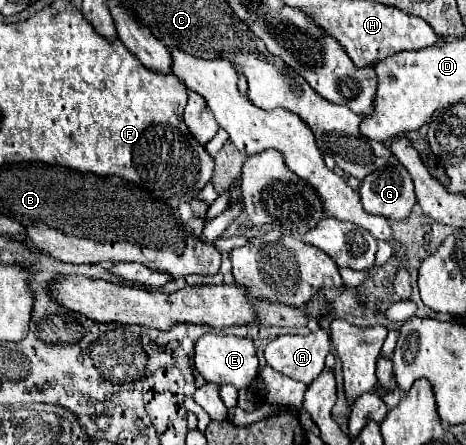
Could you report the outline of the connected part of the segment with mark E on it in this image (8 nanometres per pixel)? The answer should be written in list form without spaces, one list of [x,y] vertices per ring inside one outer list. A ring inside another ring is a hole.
[[[206,333],[196,341],[194,351],[196,351],[194,355],[196,367],[206,381],[212,381],[218,385],[228,383],[228,385],[234,385],[236,389],[246,389],[250,381],[258,375],[258,357],[256,357],[256,349],[250,339],[242,339],[234,335]]]

